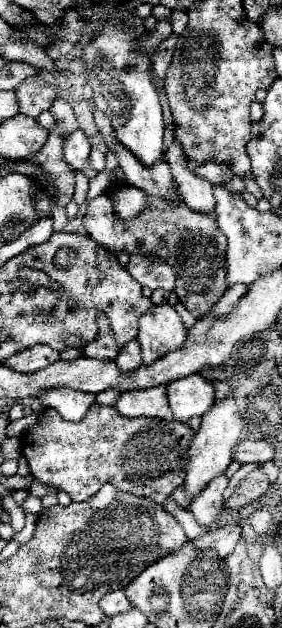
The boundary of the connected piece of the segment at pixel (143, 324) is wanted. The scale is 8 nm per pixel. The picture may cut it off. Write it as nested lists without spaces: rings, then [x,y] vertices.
[[[168,302],[152,306],[140,318],[138,340],[142,346],[142,362],[152,364],[170,350],[176,350],[186,340],[186,326],[180,314]]]

